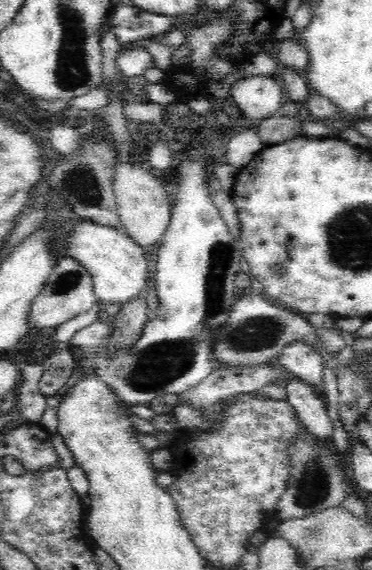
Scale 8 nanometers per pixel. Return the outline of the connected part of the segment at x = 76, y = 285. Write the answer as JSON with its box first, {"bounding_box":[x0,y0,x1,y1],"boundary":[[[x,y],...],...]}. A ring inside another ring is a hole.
{"bounding_box":[29,256,96,332],"boundary":[[[66,256],[59,258],[45,286],[30,304],[29,323],[31,323],[31,329],[37,332],[56,330],[61,324],[75,319],[79,314],[90,312],[96,303],[89,272],[72,258]]]}

